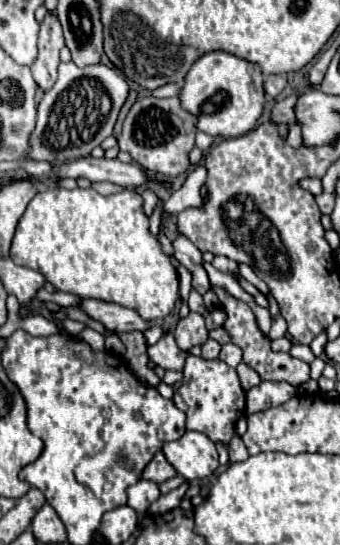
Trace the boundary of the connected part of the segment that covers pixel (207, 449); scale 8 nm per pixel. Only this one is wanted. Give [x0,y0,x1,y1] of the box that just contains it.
[163,431,219,481]

